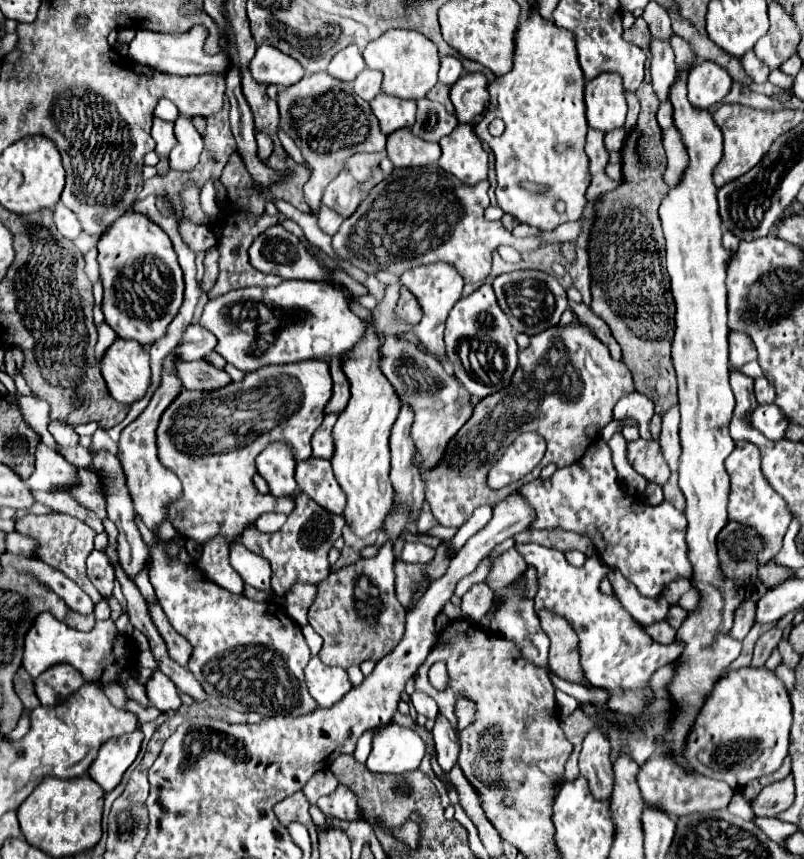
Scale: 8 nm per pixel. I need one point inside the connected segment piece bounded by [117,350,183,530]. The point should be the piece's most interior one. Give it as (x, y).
(151, 485)

